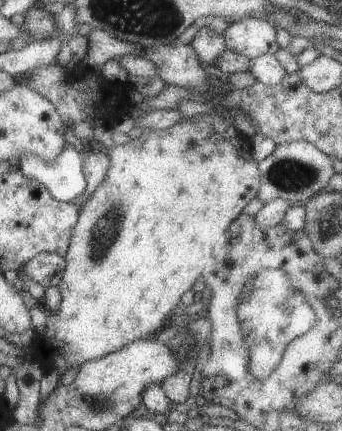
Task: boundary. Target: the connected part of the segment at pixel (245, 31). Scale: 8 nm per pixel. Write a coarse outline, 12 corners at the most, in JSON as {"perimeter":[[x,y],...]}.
{"perimeter":[[265,18],[237,20],[224,31],[226,47],[250,60],[280,48]]}

